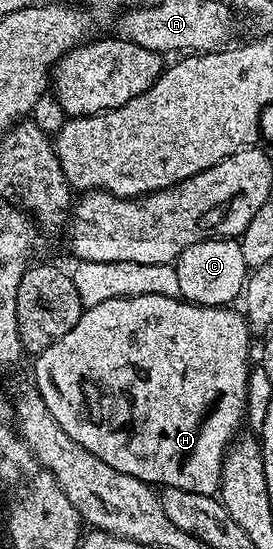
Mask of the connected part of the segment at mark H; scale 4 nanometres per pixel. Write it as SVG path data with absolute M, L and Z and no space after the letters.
M152 294L149 296L133 296L132 298L114 298L113 300L105 300L105 304L86 307L81 316L81 320L77 320L77 324L74 328L69 332L65 332L65 336L61 336L61 340L57 340L49 348L45 348L45 352L41 352L34 359L35 382L33 382L33 386L34 389L39 391L41 400L45 400L45 408L49 408L53 420L57 420L57 424L61 424L61 428L65 428L65 432L69 432L69 436L73 436L73 440L77 440L77 444L81 444L81 448L89 448L89 452L93 452L93 456L97 456L97 460L105 460L105 464L109 464L109 468L117 468L117 472L125 472L125 476L133 476L137 480L148 483L155 488L162 488L165 486L168 486L169 488L185 488L185 492L201 492L202 494L214 495L219 489L223 457L227 454L227 447L235 441L245 422L245 415L247 413L247 381L249 380L249 376L253 369L253 354L251 358L251 337L253 337L253 331L251 327L247 325L246 317L235 308L224 308L222 306L197 306L195 303L188 302L182 297L170 298L169 296L153 296Z

